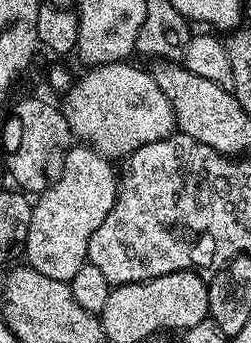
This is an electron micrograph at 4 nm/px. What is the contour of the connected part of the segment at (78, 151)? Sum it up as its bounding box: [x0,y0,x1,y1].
[24,143,119,281]

